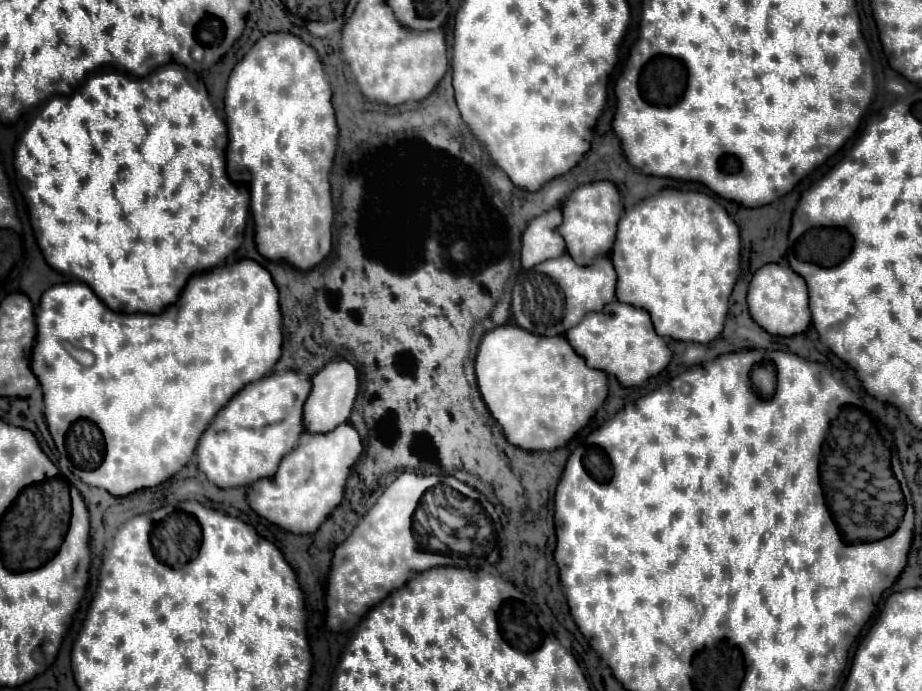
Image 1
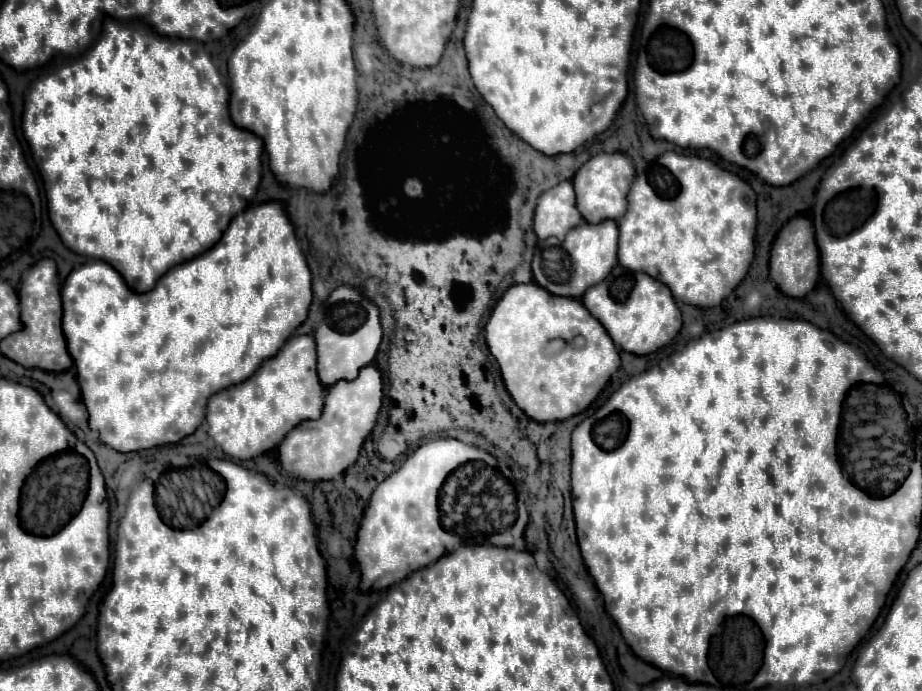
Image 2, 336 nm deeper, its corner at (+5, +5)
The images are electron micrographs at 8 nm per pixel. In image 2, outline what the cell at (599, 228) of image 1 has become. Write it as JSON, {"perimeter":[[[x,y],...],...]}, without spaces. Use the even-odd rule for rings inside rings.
{"perimeter":[[[599,153],[591,157],[573,177],[577,193],[577,209],[589,223],[601,223],[605,219],[619,221],[627,211],[627,193],[635,179],[631,157],[625,153]]]}

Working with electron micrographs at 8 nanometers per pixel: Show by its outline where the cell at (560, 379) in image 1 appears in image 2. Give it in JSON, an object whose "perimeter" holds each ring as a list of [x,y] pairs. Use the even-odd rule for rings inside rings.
{"perimeter":[[[517,283],[507,289],[507,293],[495,305],[485,325],[485,339],[491,355],[497,359],[501,367],[505,387],[511,393],[513,401],[531,419],[541,423],[569,419],[581,413],[583,409],[587,409],[589,403],[601,393],[601,389],[611,379],[611,375],[621,365],[619,349],[615,347],[613,339],[609,337],[605,327],[587,311],[581,299],[561,299],[559,295],[549,295],[549,291],[545,291],[543,287],[537,287],[537,283]],[[553,325],[567,325],[567,335],[563,337],[557,335]],[[557,339],[567,341],[567,347],[563,351],[553,349],[553,343]]]}

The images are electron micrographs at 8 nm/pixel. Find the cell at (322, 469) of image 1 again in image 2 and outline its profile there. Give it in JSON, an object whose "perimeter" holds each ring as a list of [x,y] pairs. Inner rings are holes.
{"perimeter":[[[375,363],[363,367],[353,381],[341,379],[327,389],[325,409],[321,419],[299,423],[279,445],[279,459],[289,475],[305,481],[337,479],[349,465],[355,463],[365,437],[371,433],[377,413],[383,403],[383,377]]]}

